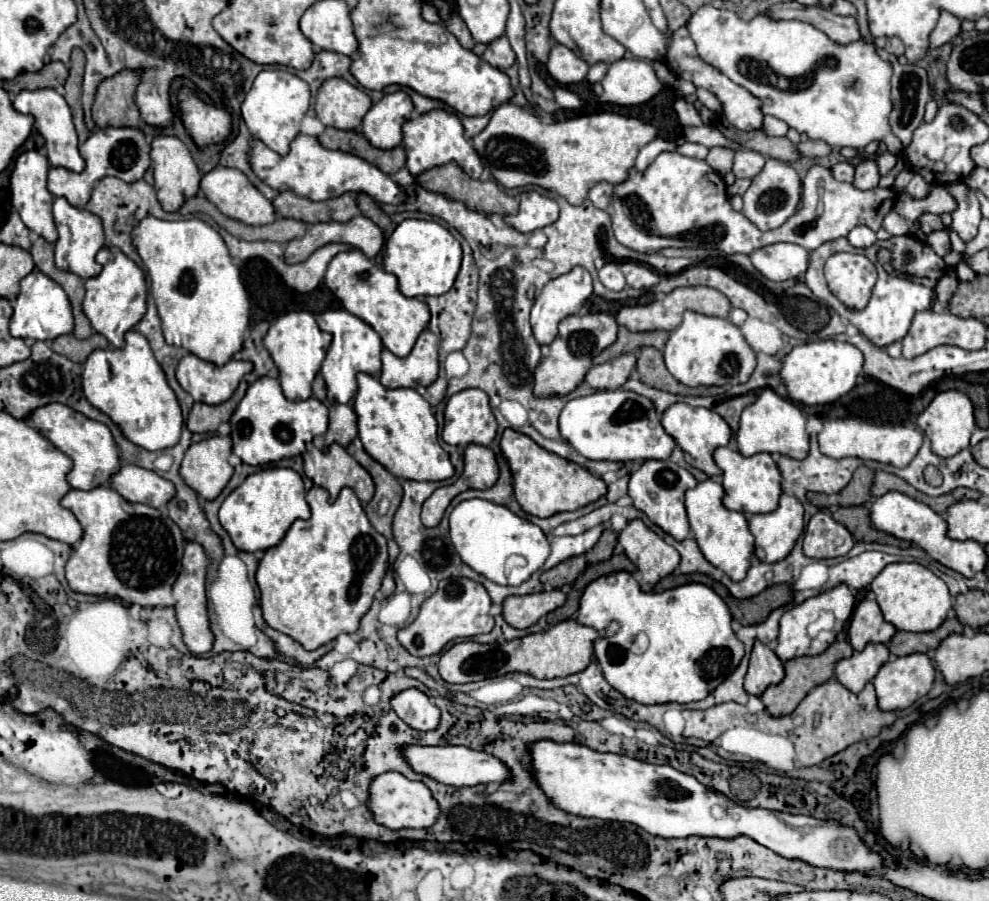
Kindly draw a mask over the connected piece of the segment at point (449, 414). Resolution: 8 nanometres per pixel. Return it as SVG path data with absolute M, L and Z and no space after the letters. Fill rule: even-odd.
M461 390L447 400L445 426L441 434L447 444L489 446L489 442L495 438L495 432L497 422L489 404L489 396L483 390Z

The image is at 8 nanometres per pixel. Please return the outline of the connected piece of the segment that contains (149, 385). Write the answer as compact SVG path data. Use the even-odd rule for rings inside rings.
M129 330L123 348L93 350L83 364L81 380L87 400L105 412L133 444L145 450L165 450L179 442L183 430L179 402L143 334Z

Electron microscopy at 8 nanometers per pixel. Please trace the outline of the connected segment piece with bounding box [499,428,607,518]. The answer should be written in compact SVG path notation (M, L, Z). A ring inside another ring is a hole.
M507 428L503 432L499 448L509 462L515 498L517 498L521 510L531 516L549 518L557 512L577 510L607 494L607 486L601 478L593 476L591 472L587 472L585 468L581 468L575 462L563 460L557 454L543 450L539 444L531 442L531 438L527 438L525 434L519 434L511 428Z

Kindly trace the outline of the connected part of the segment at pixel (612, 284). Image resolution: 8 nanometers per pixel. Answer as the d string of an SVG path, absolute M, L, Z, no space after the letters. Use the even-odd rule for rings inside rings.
M607 262L607 264L599 270L599 280L601 280L609 290L623 290L623 288L625 288L623 272L619 270L619 266L617 266L615 262Z

